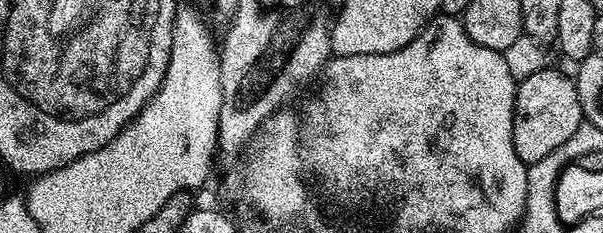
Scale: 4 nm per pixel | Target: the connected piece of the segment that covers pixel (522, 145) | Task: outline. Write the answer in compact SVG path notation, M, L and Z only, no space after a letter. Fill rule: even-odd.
M548 66L518 81L515 89L515 117L513 118L513 146L523 163L530 166L553 154L557 146L565 146L577 129L585 123L583 107L570 75Z

